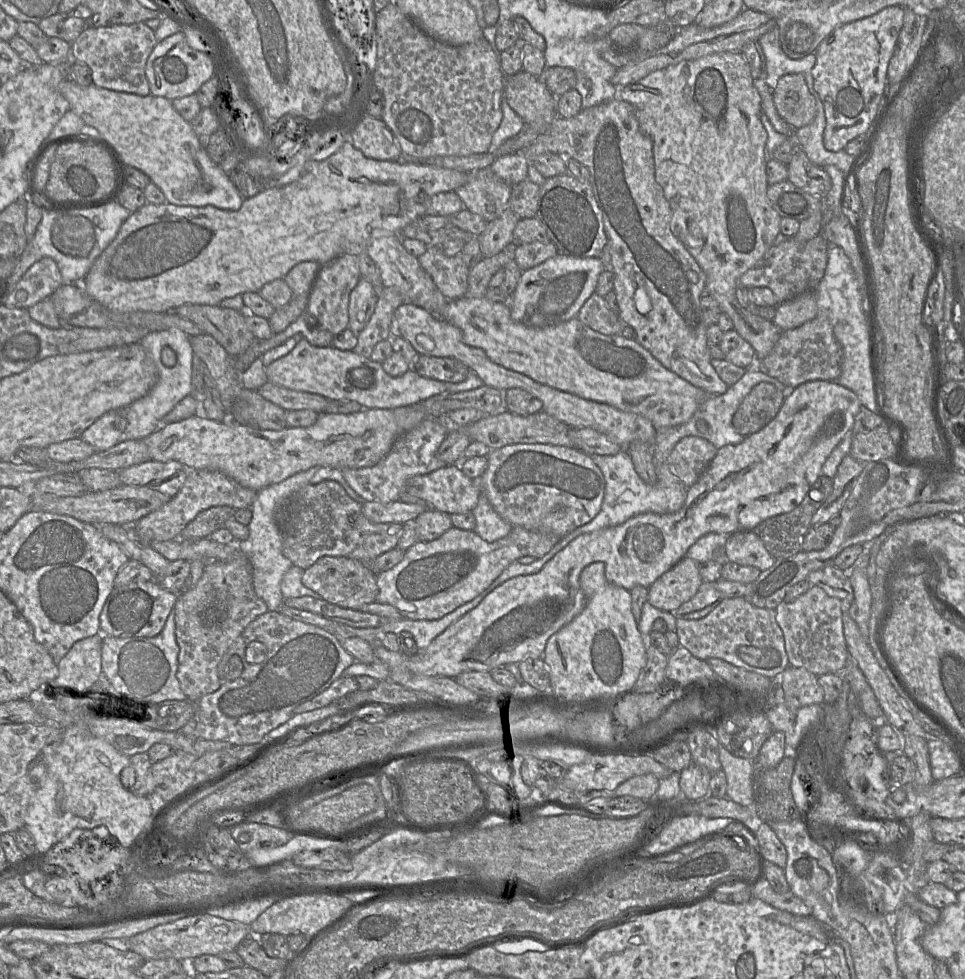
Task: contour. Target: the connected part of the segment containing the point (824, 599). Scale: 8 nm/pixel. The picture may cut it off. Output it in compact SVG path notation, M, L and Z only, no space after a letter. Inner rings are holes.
M813 585L792 602L782 601L776 607L776 621L783 632L791 666L805 668L816 676L841 674L849 657L843 631L841 600Z

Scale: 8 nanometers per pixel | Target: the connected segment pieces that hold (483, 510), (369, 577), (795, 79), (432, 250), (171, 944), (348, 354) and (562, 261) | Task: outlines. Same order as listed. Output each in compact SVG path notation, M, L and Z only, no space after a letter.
M483 492L480 493L477 506L471 513L476 522L474 532L487 542L507 536L513 528L493 509Z
M324 556L304 570L302 583L318 593L322 599L338 606L358 610L376 601L378 595L377 575L359 560L342 556Z
M802 74L782 76L772 91L772 96L780 117L794 129L813 122L816 116L816 101Z
M427 246L418 261L448 300L465 296L470 267L459 254L450 257L444 254L441 246Z
M207 912L183 916L181 919L160 924L127 938L122 944L145 960L175 958L183 962L191 962L200 955L218 955L221 952L233 951L249 934L251 934L249 926L238 921L213 916Z
M302 338L294 349L286 356L279 358L266 368L268 381L285 388L318 394L327 399L349 400L358 402L363 408L368 409L393 409L420 403L427 398L441 394L448 389L448 383L419 375L410 368L403 375L392 377L387 374L382 363L375 362L370 358L362 357L354 351L342 351L332 346L317 347L311 345L306 338Z
M558 254L533 268L524 270L510 297L511 318L531 327L548 327L575 318L587 299L596 291L598 279L605 270L601 257L575 258Z

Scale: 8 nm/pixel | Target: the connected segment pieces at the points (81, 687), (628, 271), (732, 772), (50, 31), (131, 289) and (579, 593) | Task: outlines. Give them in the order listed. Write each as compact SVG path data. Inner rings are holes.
M101 632L74 643L58 662L57 677L50 680L37 694L54 698L56 692L64 690L85 693L102 673L102 643Z
M617 96L609 102L582 109L574 117L557 116L549 128L538 135L522 153L528 158L545 153L558 154L565 158L574 158L588 169L589 181L602 211L605 232L611 245L619 318L635 330L637 342L665 368L703 389L708 396L725 393L729 386L711 365L708 326L700 306L700 298L706 293L706 275L671 231L672 210L655 178L653 144L640 129L635 107Z
M719 744L719 761L727 780L727 798L742 806L753 806L754 767L751 760L733 756Z
M75 9L66 13L57 12L37 25L48 37L57 37L73 43L85 30L85 19L80 17L80 13Z
M346 140L333 155L323 161L309 162L302 175L291 184L283 187L267 187L257 195L244 199L240 209L224 210L214 206L193 207L177 206L168 202L160 205L146 203L139 210L132 212L119 229L116 237L95 260L86 276L81 281L83 291L108 310L116 313L128 312L170 312L182 305L219 305L224 299L247 292L259 292L261 288L276 279L284 279L287 273L298 263L315 261L320 265L331 263L344 255L359 255L367 250L372 238L390 234L399 234L411 222L425 215L422 199L441 192L454 191L465 185L470 173L437 167L432 164L410 161L389 161L367 158Z
M815 380L801 384L794 389L789 389L780 411L765 427L746 436L744 440L737 445L726 445L718 449L717 454L706 470L702 473L699 479L688 488L685 503L680 510L669 514L639 514L630 518L623 524L603 528L578 536L562 550L556 553L539 572L530 575L513 577L492 590L478 606L466 613L458 621L451 624L443 633L433 639L425 649L418 649L418 652L415 655L407 657L408 669L418 675L455 678L459 674L467 671L484 671L490 673L491 671L506 664L518 664L525 658L542 658L545 645L549 637L571 622L586 606L587 599L579 583L580 573L586 566L594 562L603 562L605 564L606 580L611 584L625 588L629 591L638 585L649 588L656 579L684 558L690 546L692 546L703 535L710 532L730 535L739 531L755 530L755 528L766 519L792 511L803 501L810 487L815 483L819 476L822 475L822 465L833 449L846 436L846 434L851 431L855 415L858 413L860 407L861 403L857 395L850 389L839 385L835 381Z

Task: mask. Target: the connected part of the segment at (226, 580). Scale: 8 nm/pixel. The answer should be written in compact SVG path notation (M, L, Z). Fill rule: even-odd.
M239 549L227 560L207 563L197 584L190 590L177 592L177 595L174 606L175 636L179 646L177 679L186 697L196 702L201 697L219 689L224 681L221 680L217 667L223 655L252 621L268 611L268 607L255 593L253 567L247 556Z

